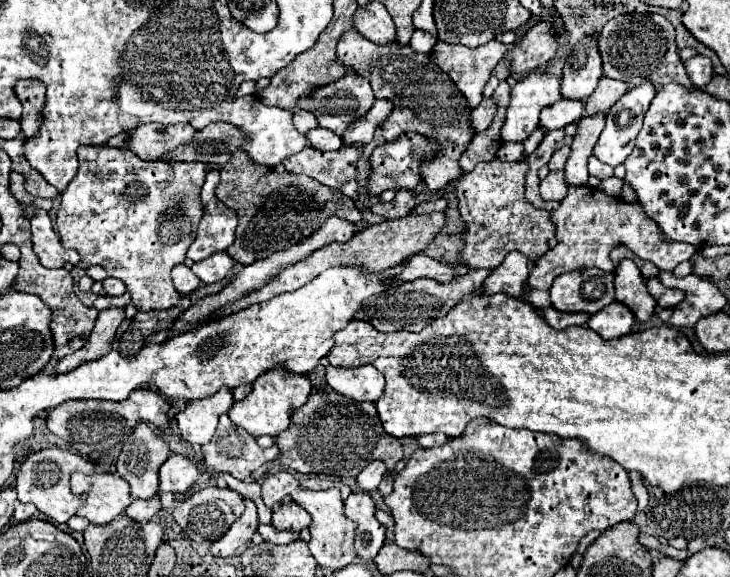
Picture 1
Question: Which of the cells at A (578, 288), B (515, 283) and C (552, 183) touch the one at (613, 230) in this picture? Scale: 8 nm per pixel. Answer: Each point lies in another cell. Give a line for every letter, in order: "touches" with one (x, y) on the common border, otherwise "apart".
A: touches (580, 269)
B: touches (529, 273)
C: touches (566, 193)

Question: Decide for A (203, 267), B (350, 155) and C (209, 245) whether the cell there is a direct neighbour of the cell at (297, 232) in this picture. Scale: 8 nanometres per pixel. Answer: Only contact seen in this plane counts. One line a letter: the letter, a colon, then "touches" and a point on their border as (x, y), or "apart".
A: touches (231, 257)
B: touches (322, 183)
C: touches (226, 207)

